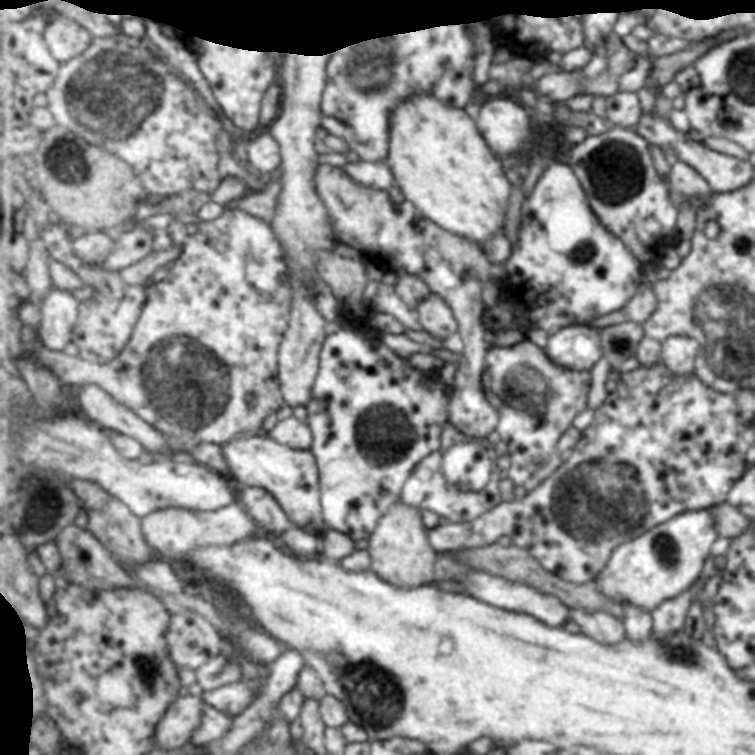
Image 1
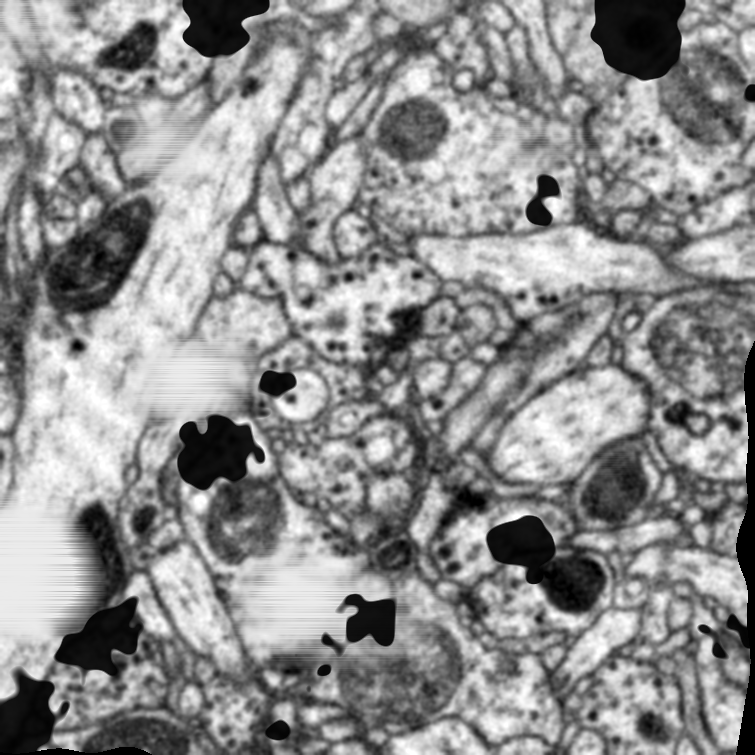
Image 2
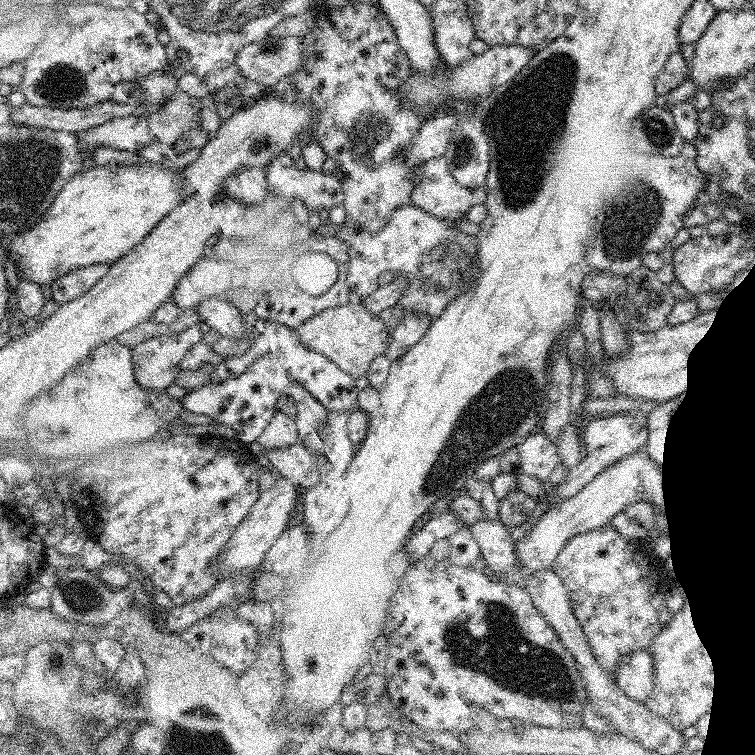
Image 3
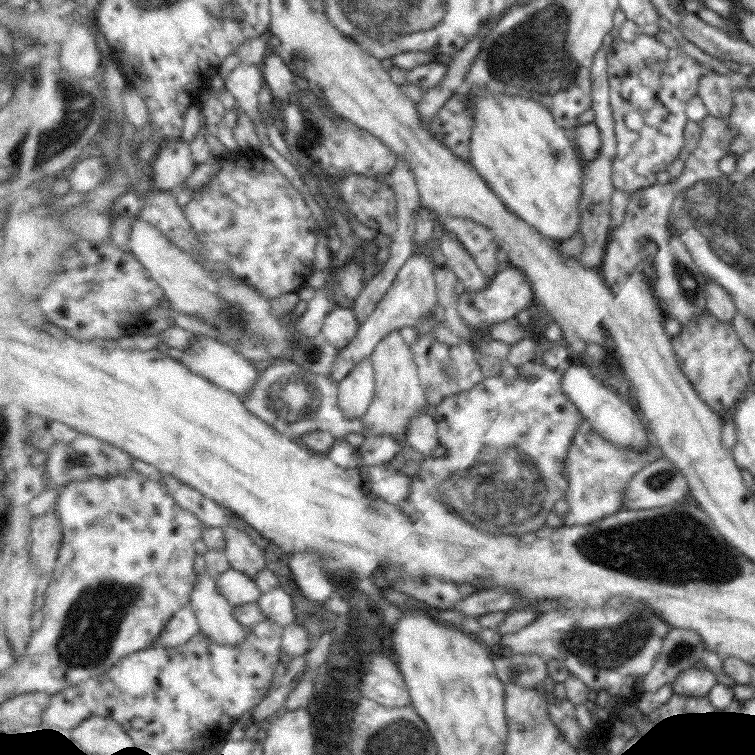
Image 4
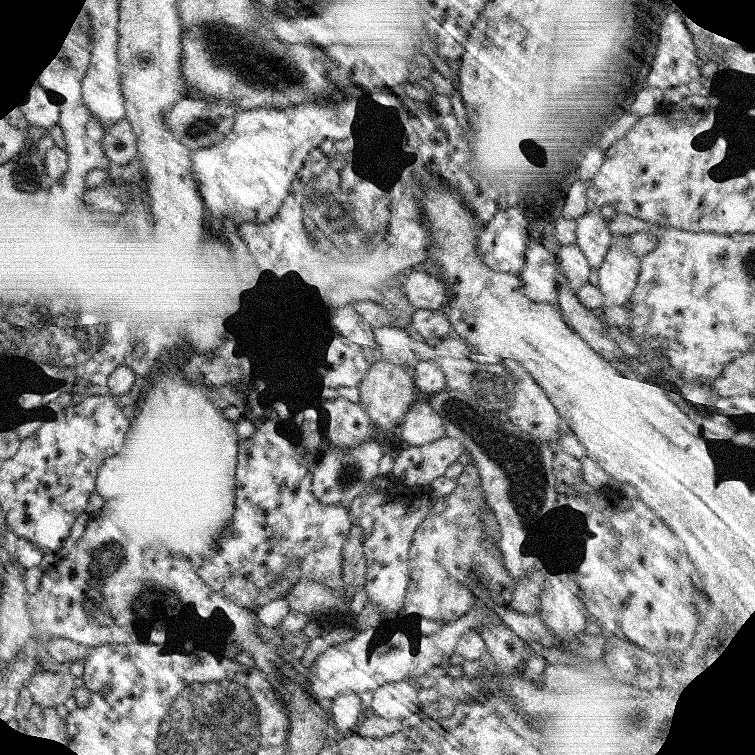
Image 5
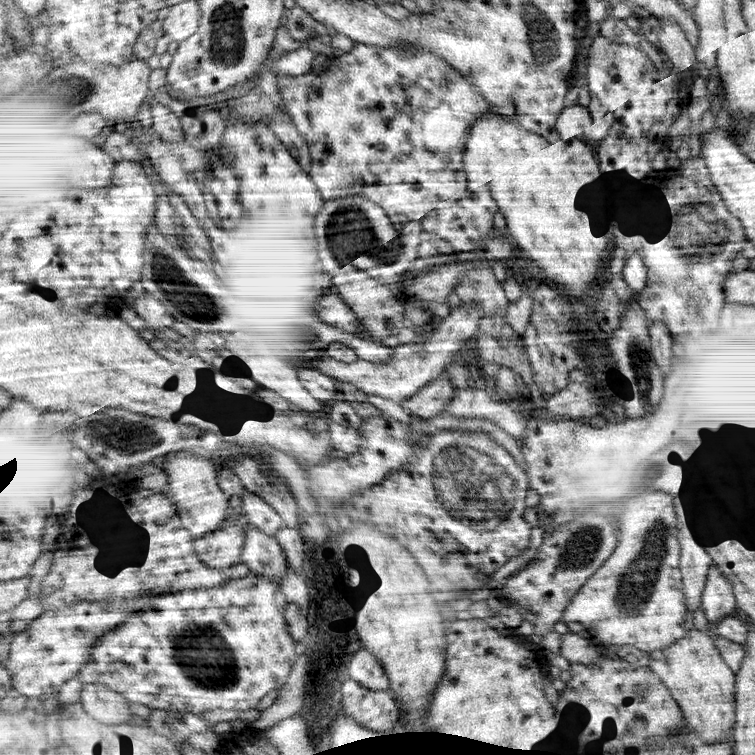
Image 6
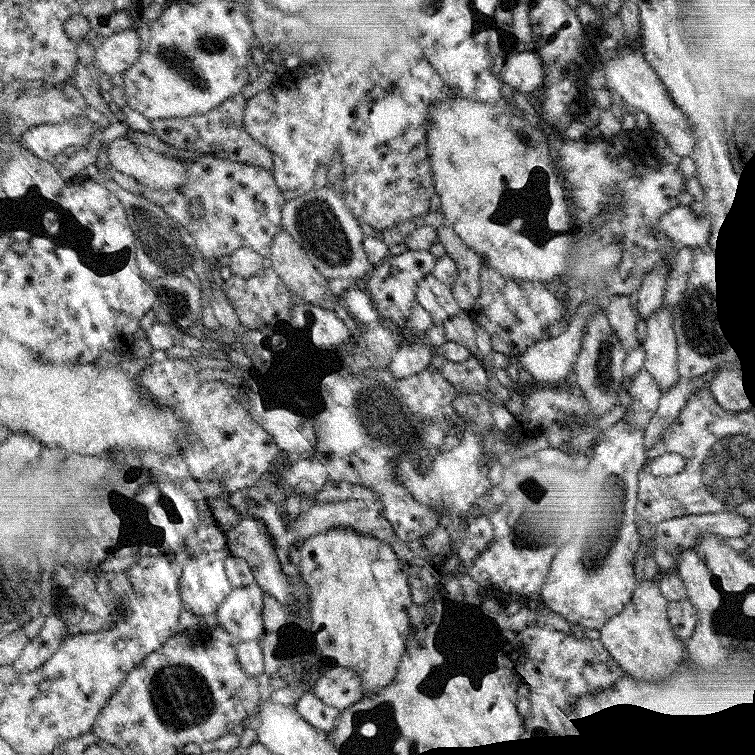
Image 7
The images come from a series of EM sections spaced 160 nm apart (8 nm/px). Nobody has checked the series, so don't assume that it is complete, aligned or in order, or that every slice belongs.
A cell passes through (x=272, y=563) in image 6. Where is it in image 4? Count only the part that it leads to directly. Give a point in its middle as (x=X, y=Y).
(x=240, y=590)

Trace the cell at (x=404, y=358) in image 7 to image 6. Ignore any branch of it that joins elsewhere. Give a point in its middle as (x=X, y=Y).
(x=434, y=400)

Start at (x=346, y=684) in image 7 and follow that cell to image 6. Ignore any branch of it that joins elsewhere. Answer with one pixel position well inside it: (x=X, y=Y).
(x=365, y=667)

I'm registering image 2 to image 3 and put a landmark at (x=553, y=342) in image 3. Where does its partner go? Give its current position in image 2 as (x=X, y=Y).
(x=51, y=341)

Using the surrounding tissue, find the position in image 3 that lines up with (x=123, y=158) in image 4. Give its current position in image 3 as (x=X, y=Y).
(x=90, y=615)

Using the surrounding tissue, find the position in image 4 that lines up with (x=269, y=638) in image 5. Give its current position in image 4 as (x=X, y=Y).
(x=383, y=88)

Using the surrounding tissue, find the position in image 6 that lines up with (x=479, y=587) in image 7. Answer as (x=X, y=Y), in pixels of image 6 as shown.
(x=514, y=603)

